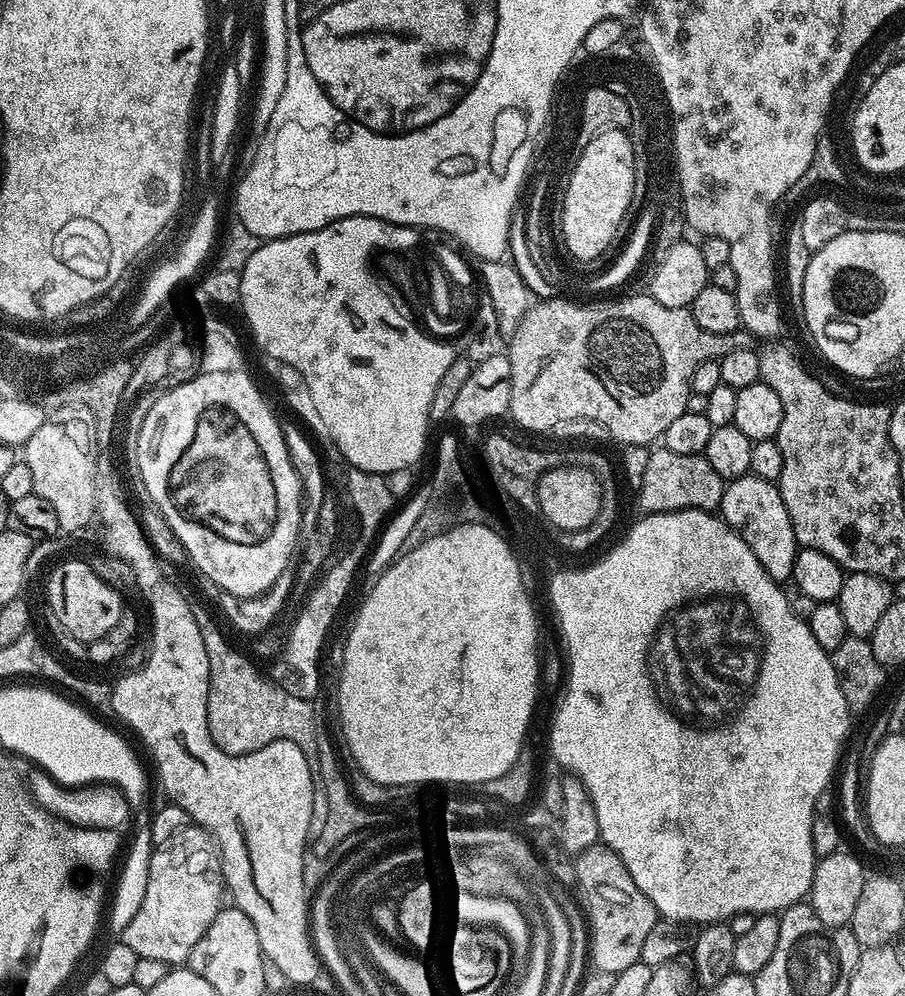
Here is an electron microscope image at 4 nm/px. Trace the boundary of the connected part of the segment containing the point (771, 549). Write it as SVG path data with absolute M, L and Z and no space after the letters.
M753 474L729 479L718 512L733 532L740 533L746 546L750 546L754 558L758 558L769 578L777 582L792 580L798 545L792 519L790 514L786 514L786 506L780 497L779 487L773 481L763 480L761 476Z

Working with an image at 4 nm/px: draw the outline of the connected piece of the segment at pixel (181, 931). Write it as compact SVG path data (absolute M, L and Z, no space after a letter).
M184 840L181 844L169 843L160 846L153 851L149 860L149 877L146 883L146 894L142 906L130 924L122 933L122 943L134 952L139 959L152 959L167 966L180 966L188 959L188 955L194 950L194 946L206 934L206 930L214 922L222 907L220 895L224 896L226 887L220 874L220 862L216 849L207 840L200 840L196 844L196 852L200 856L192 856L192 844Z

